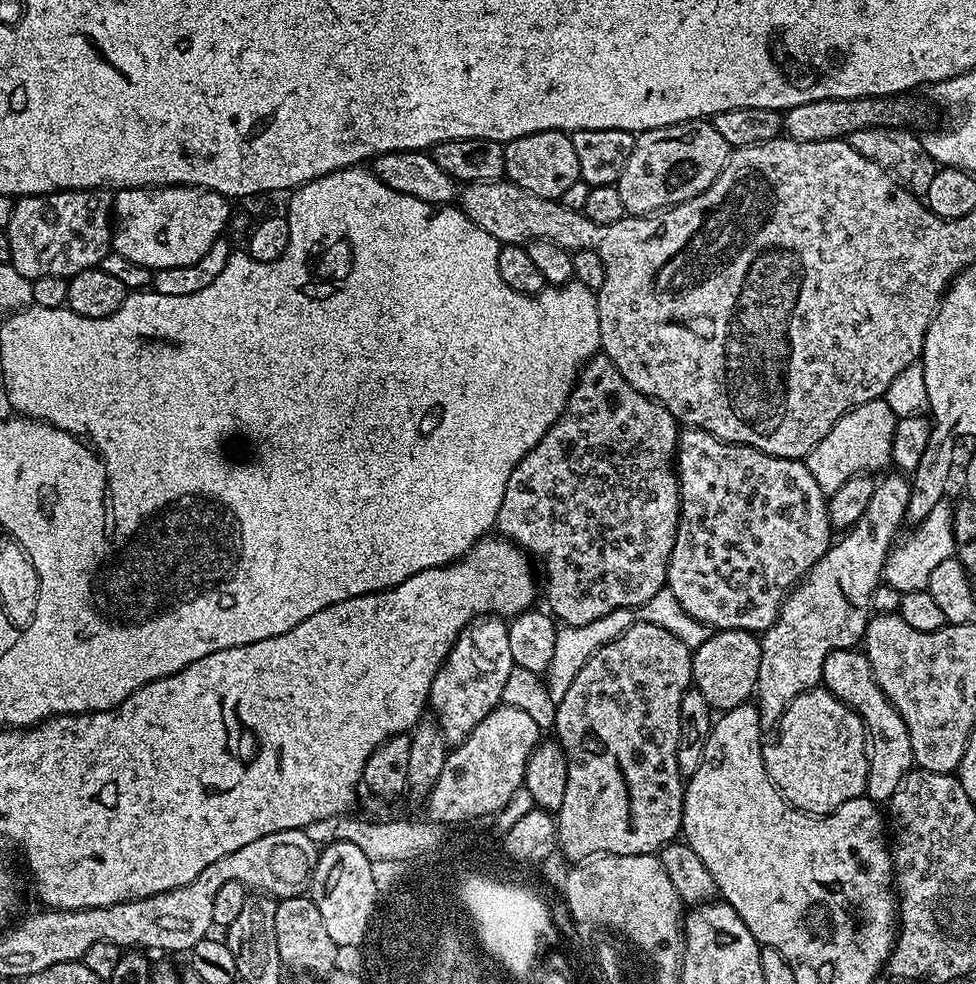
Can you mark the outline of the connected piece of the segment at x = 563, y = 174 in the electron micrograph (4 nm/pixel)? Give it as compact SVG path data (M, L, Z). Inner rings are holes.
M535 132L522 138L514 138L504 144L506 166L504 174L513 184L522 186L522 190L530 190L530 194L538 194L543 200L559 200L566 189L580 180L578 157L574 154L574 142L566 132Z

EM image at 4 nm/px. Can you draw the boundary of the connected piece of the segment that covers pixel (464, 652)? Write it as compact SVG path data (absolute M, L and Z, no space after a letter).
M478 616L460 631L428 695L429 707L434 710L434 718L450 746L462 744L478 723L501 705L503 687L514 667L508 625L501 617Z

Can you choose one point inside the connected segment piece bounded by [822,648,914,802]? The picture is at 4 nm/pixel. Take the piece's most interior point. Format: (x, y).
(846, 673)

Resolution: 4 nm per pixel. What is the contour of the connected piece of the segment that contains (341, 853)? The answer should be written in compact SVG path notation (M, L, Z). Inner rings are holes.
M333 839L330 844L323 845L320 848L320 858L316 863L316 869L312 875L310 885L310 895L314 906L318 906L322 914L322 923L326 925L326 931L330 933L330 938L334 938L337 949L354 949L364 942L364 936L373 916L377 915L380 896L376 886L374 886L373 871L371 869L372 861L366 858L366 855L354 846L352 842Z

